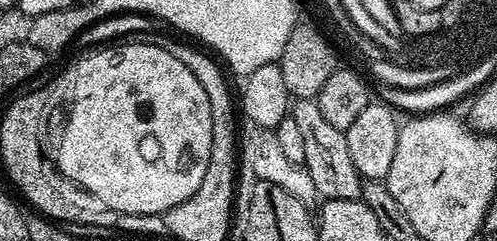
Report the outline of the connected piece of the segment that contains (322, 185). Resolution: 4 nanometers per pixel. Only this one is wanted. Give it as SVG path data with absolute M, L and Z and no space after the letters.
M295 99L290 108L289 117L297 121L297 126L305 141L305 161L303 166L309 169L309 177L313 177L313 185L317 185L317 193L324 200L359 199L364 180L353 165L353 157L349 157L347 136L341 129L333 129L325 117L321 117L321 109L315 99Z

